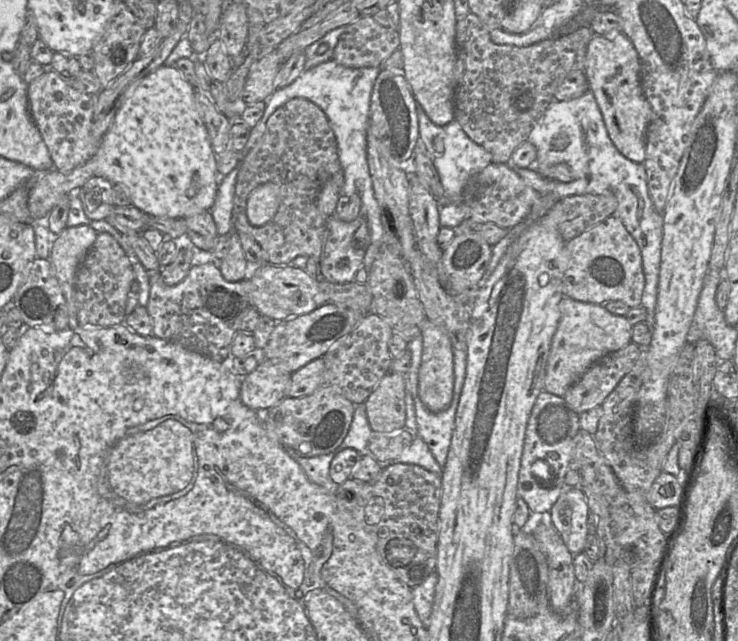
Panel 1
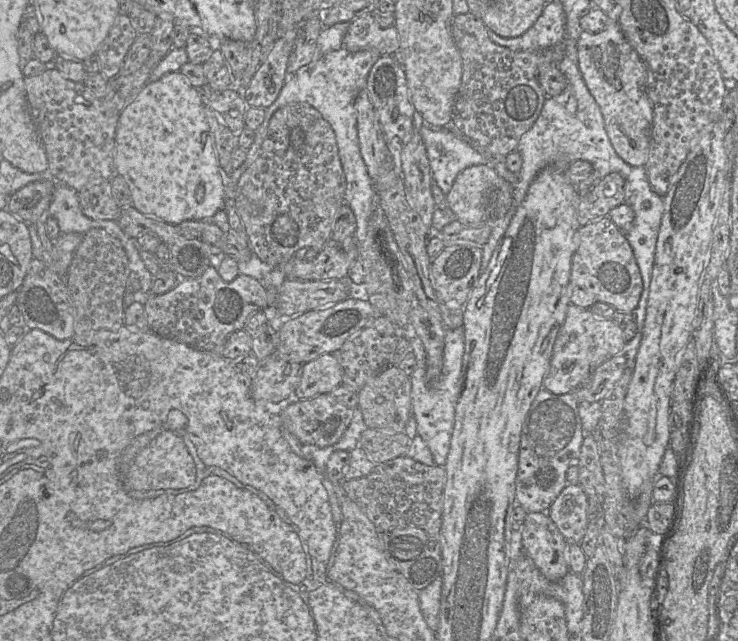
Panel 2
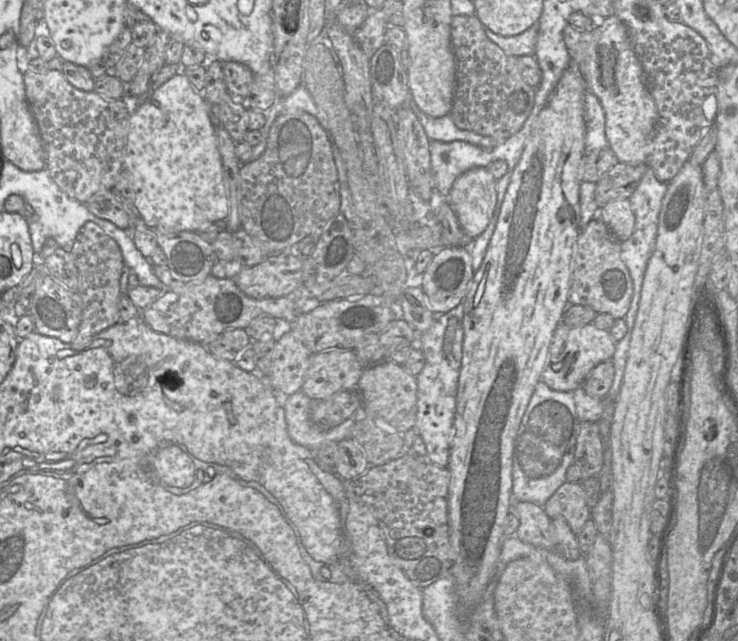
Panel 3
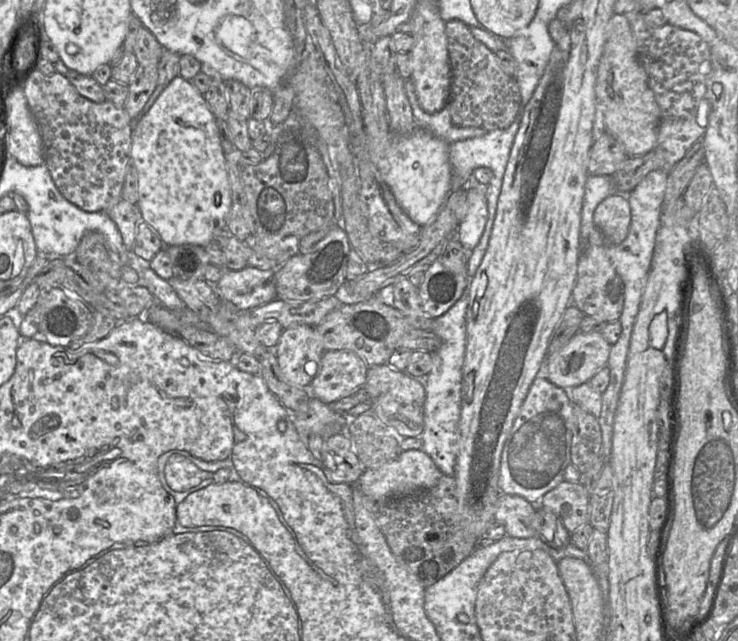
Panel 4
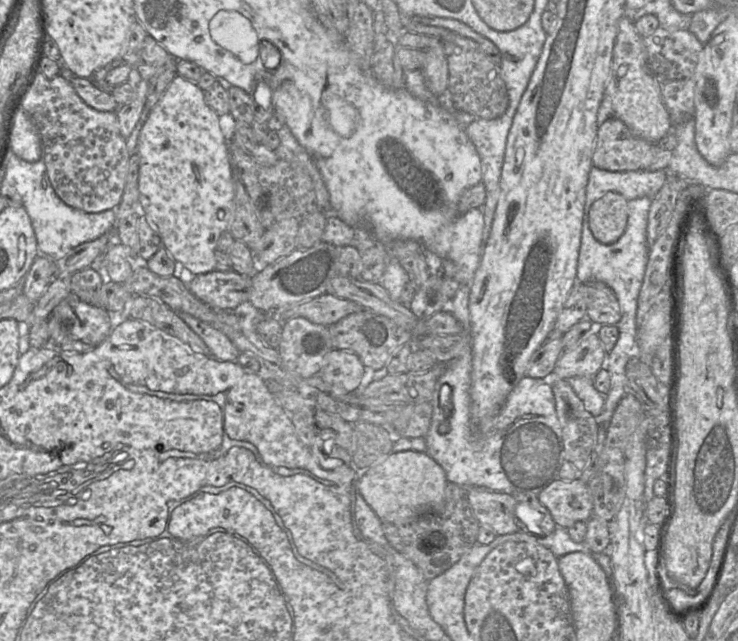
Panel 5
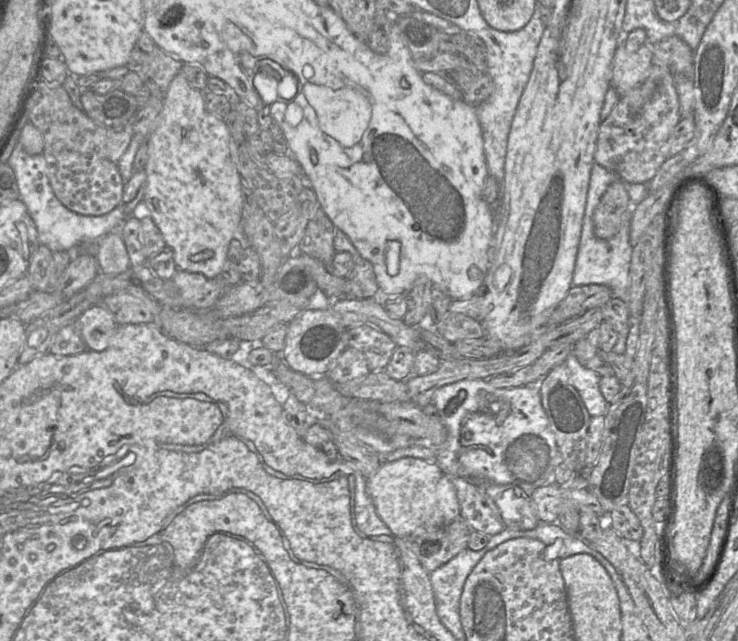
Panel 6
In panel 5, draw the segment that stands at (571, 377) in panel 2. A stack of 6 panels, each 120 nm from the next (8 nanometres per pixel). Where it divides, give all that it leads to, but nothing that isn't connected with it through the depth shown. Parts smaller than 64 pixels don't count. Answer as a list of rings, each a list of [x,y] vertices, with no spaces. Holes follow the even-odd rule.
[[[594,331],[572,350],[563,351],[555,363],[553,371],[544,380],[551,385],[557,379],[567,380],[575,376],[593,377],[604,367],[606,355],[599,337]]]

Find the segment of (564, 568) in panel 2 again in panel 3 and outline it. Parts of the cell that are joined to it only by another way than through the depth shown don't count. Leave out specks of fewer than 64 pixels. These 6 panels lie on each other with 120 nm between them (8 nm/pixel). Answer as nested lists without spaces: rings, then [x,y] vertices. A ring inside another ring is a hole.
[[[514,502],[511,512],[519,520],[515,537],[524,543],[554,550],[553,536],[550,534],[551,519],[546,515],[543,507],[531,502]]]

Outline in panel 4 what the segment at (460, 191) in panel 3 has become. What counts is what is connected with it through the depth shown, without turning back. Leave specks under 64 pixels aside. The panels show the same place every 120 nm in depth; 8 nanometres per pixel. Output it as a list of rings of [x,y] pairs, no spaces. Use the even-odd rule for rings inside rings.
[[[478,167],[473,171],[472,179],[467,188],[467,213],[459,224],[456,237],[467,252],[472,251],[478,244],[481,235],[484,231],[487,218],[487,185],[479,183],[481,170],[485,167]]]

